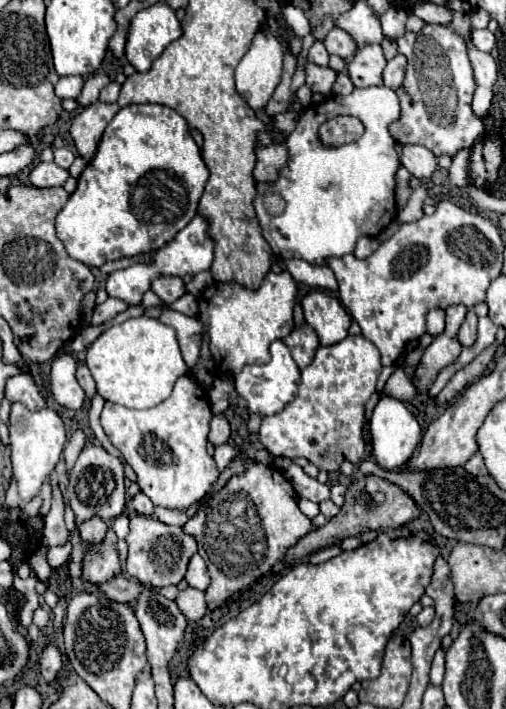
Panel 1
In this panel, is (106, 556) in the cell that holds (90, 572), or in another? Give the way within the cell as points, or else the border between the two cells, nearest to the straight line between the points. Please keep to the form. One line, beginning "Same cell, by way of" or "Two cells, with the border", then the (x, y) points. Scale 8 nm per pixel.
Same cell, by way of (103, 573)

